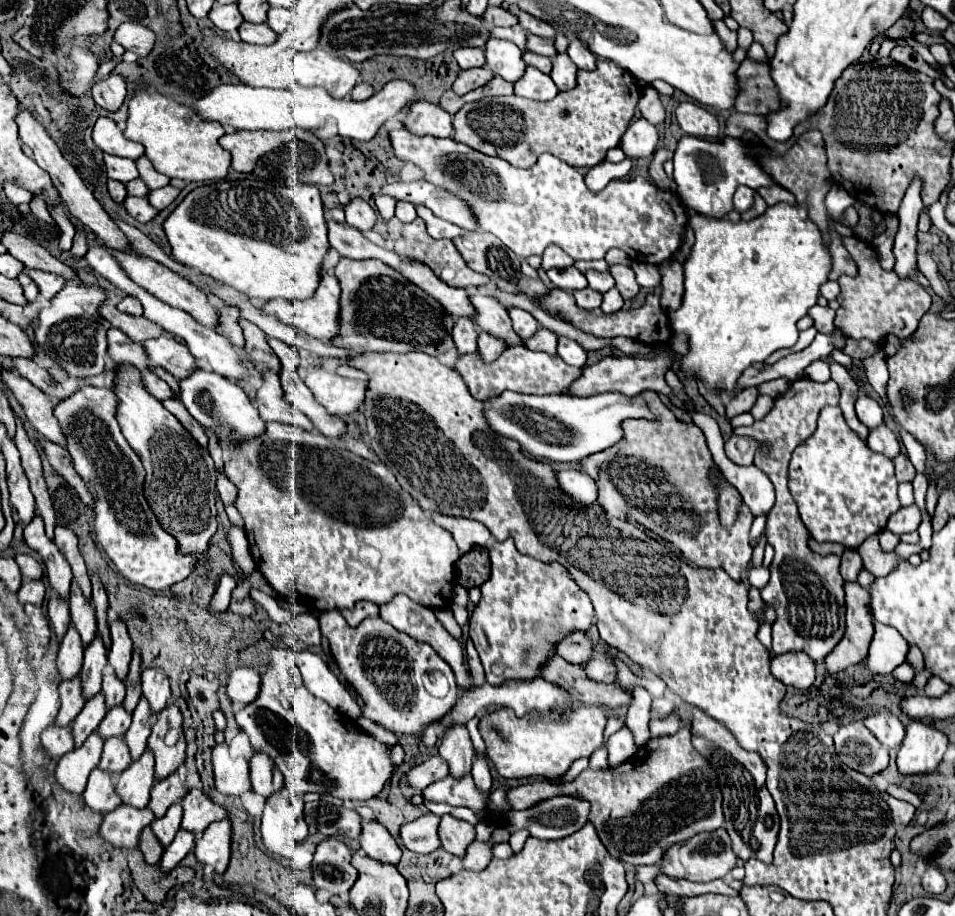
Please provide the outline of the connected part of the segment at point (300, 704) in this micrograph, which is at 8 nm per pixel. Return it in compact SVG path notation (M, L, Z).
M274 647L270 651L270 665L262 671L260 695L242 713L236 713L236 721L240 729L250 735L254 751L266 751L276 767L284 773L292 801L300 799L308 791L316 791L320 795L330 793L338 799L374 799L386 781L396 773L396 765L390 759L390 745L366 735L352 721L348 721L348 717L342 717L342 713L332 709L326 701L314 697L298 673L294 653L284 647Z

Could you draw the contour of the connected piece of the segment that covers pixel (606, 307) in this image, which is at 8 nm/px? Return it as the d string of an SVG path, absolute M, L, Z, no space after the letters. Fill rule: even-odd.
M612 287L610 291L606 291L606 293L604 293L604 301L602 301L600 309L602 309L604 313L614 313L614 311L620 311L620 309L622 309L622 305L624 305L624 301L622 301L622 297L620 297L618 289L616 289L616 287Z

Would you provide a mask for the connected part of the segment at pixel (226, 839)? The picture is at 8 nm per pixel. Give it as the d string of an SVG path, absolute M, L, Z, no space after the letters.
M230 819L212 823L196 839L194 855L200 863L212 865L216 869L216 873L224 873L230 863L230 841L232 841Z

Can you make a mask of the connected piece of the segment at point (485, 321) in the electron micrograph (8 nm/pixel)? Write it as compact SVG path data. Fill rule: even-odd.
M472 293L470 303L474 305L474 321L482 331L488 331L496 337L502 337L506 345L522 345L522 339L514 333L512 321L508 317L506 307L492 295L484 293Z

